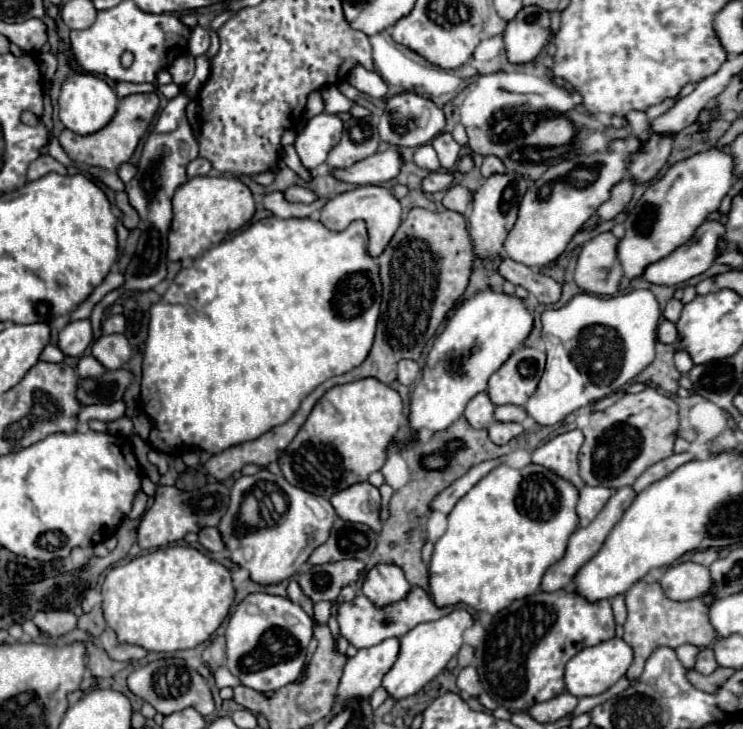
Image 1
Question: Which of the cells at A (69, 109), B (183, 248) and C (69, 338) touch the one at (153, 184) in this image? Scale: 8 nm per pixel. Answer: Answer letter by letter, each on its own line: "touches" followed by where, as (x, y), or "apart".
A: apart
B: touches (171, 220)
C: touches (92, 328)

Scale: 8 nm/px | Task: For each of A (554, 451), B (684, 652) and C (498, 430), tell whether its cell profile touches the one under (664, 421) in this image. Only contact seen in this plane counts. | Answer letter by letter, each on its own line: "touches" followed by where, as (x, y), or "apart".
A: touches (578, 458)
B: apart
C: apart

